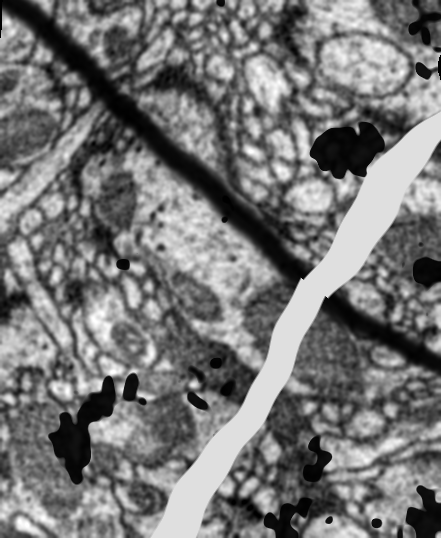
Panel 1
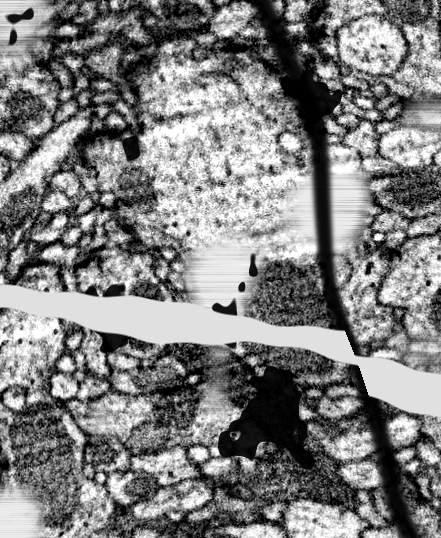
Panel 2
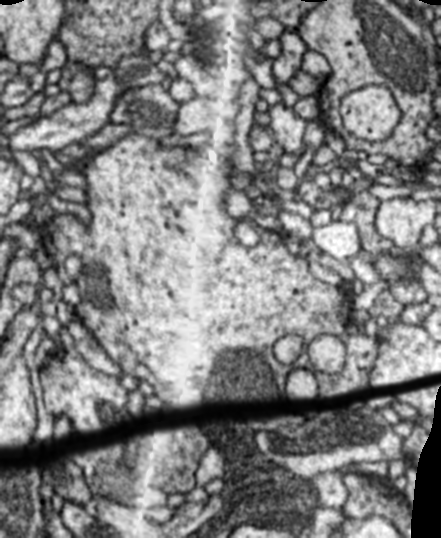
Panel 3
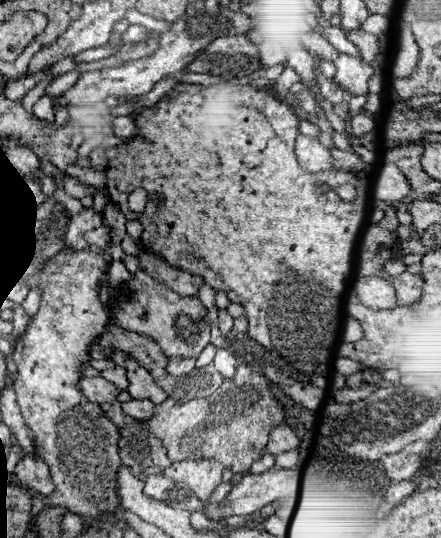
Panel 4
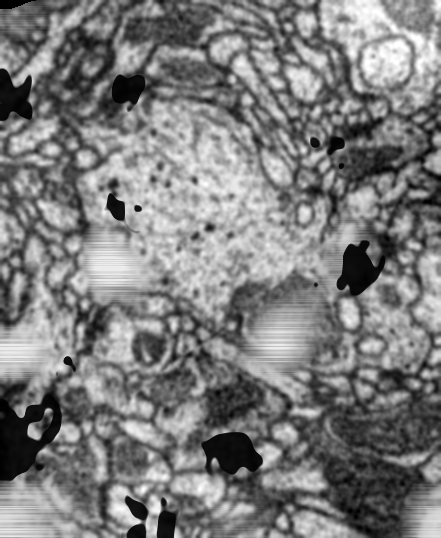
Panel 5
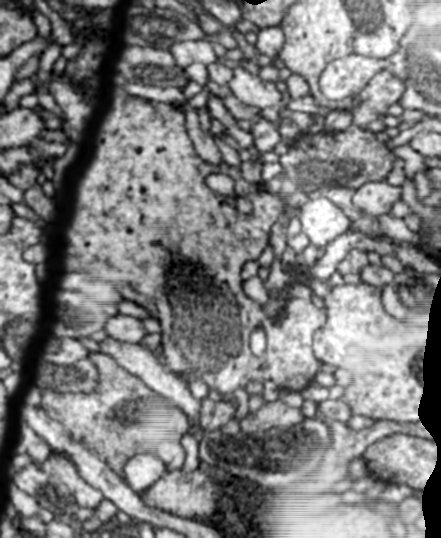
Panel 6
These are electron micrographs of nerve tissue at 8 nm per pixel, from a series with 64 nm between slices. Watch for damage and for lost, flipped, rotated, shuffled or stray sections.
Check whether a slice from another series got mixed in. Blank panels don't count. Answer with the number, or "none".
none

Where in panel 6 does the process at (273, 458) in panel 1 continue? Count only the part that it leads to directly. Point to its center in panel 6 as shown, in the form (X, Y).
(172, 454)

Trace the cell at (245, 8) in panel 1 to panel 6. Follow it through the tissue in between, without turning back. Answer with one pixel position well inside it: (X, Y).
(270, 42)

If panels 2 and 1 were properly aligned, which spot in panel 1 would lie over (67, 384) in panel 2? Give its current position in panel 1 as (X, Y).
(64, 386)

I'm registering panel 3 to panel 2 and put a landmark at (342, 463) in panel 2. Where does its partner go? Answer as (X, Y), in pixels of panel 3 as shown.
(292, 482)

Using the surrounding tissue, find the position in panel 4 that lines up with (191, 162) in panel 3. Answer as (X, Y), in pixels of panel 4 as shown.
(263, 101)

